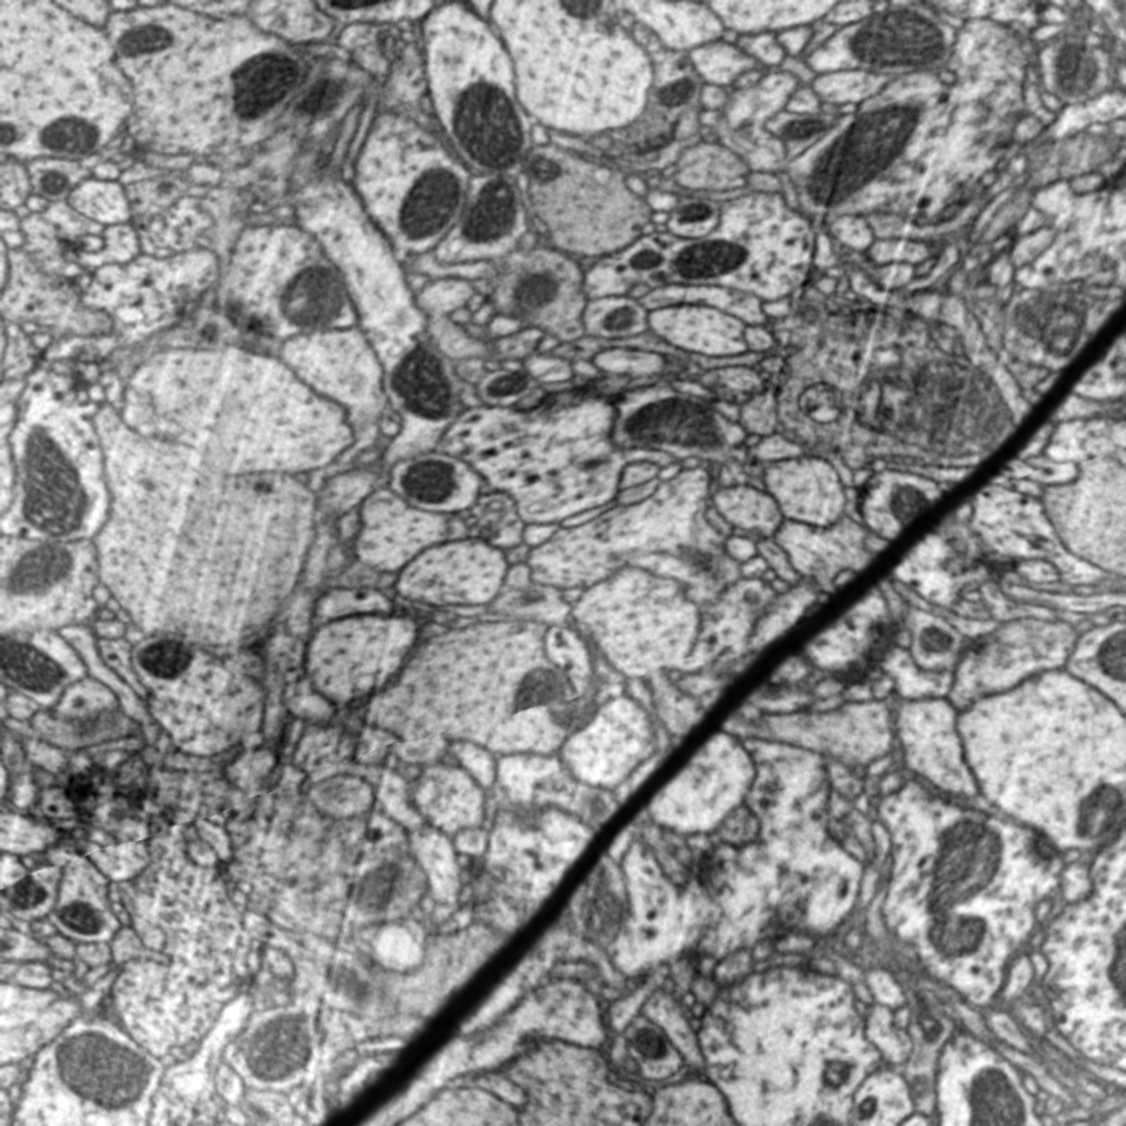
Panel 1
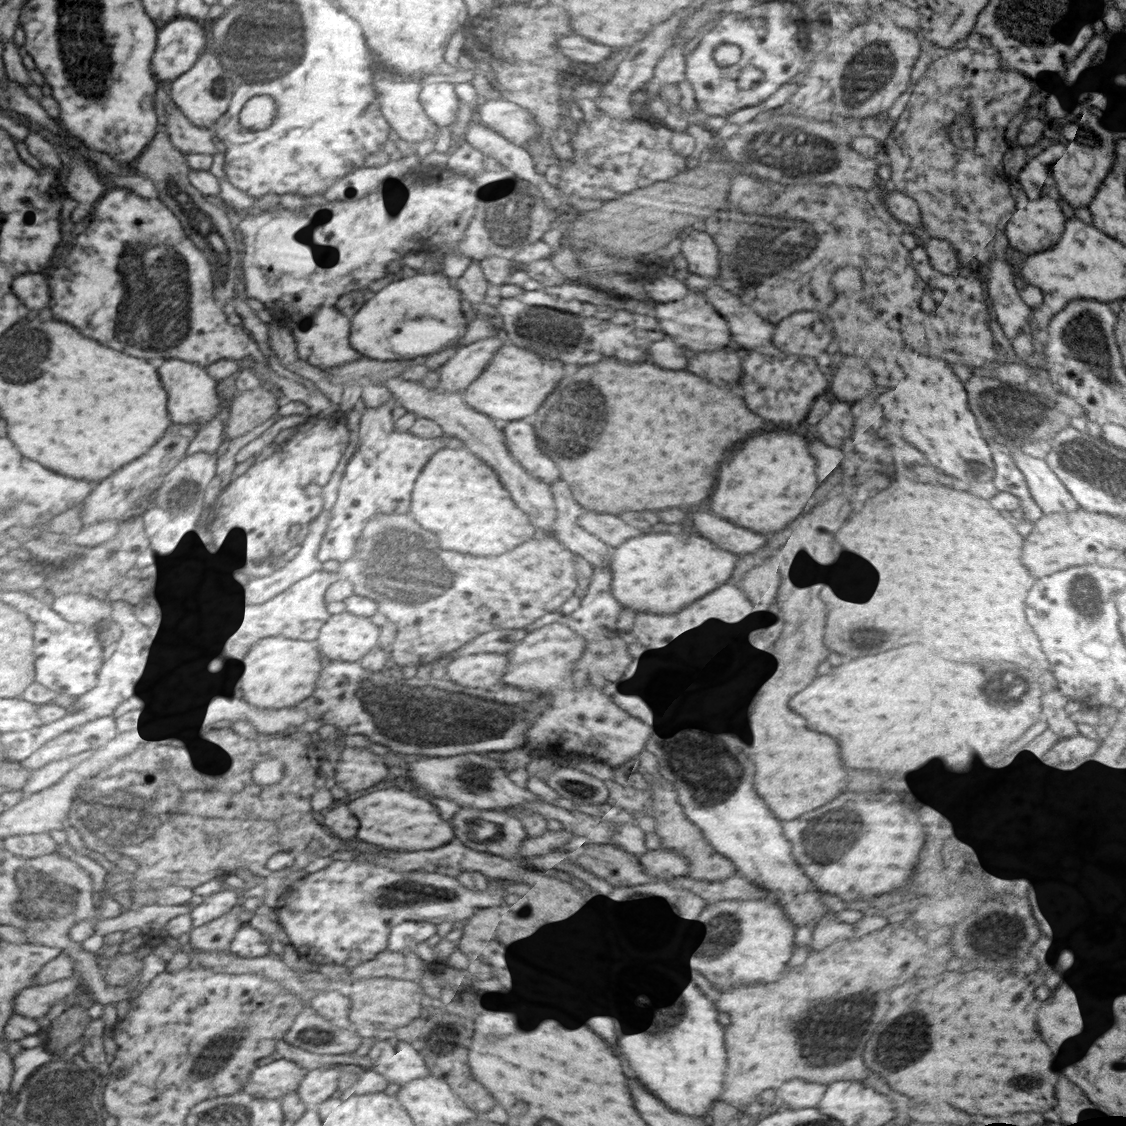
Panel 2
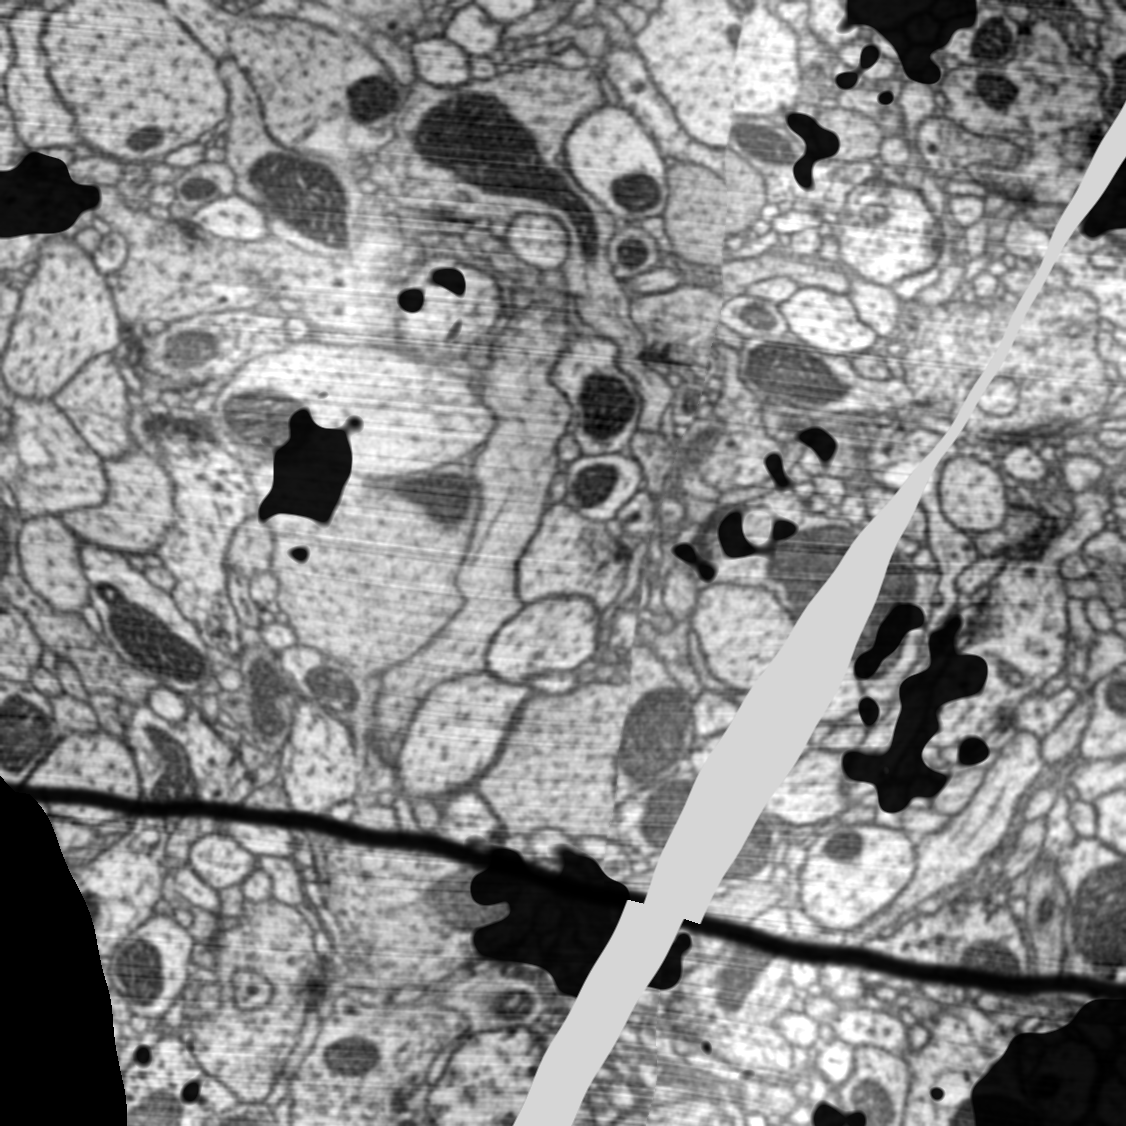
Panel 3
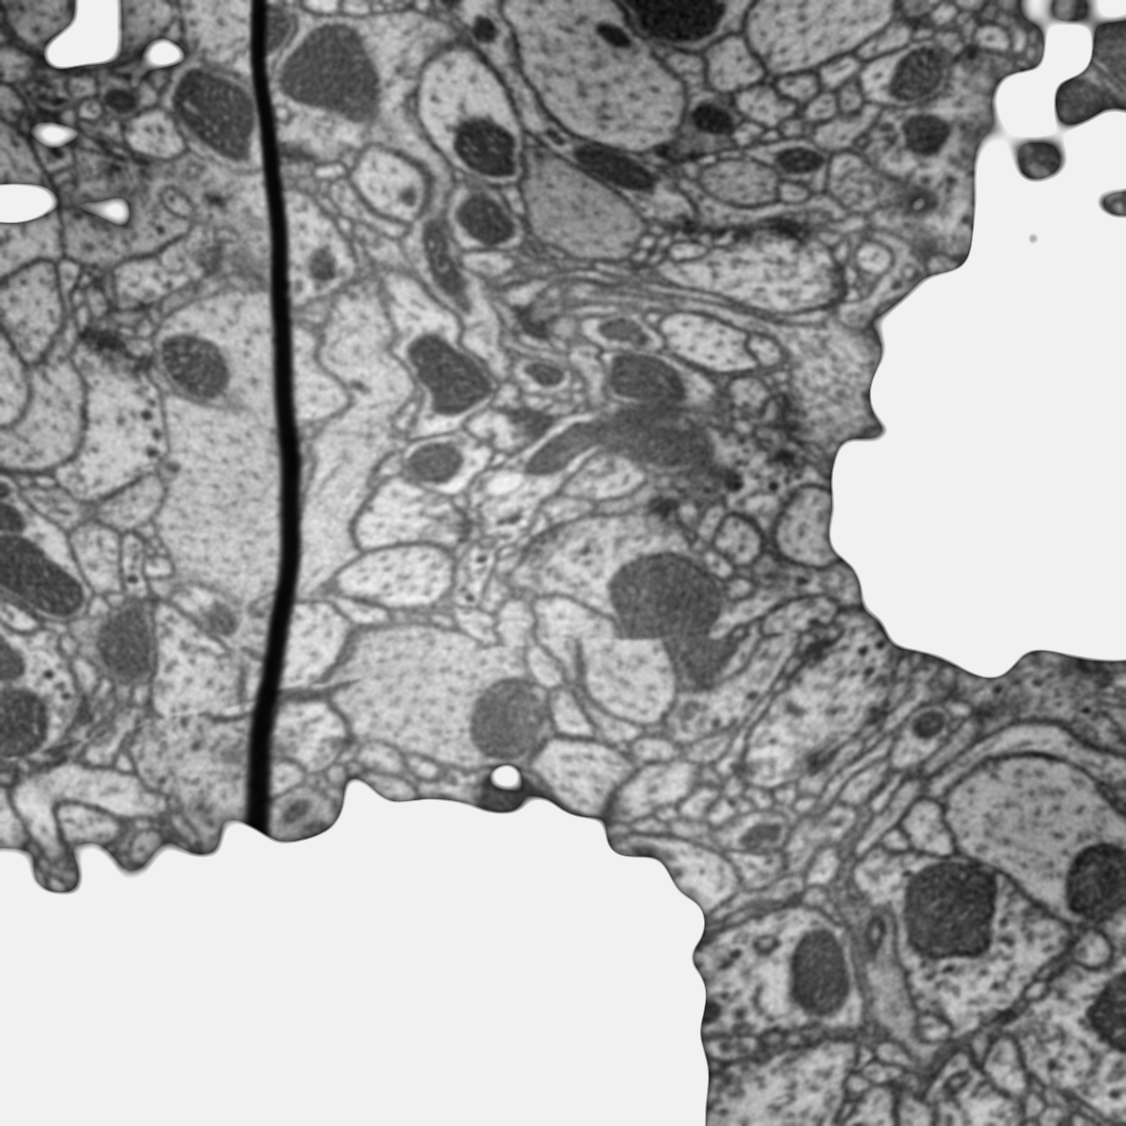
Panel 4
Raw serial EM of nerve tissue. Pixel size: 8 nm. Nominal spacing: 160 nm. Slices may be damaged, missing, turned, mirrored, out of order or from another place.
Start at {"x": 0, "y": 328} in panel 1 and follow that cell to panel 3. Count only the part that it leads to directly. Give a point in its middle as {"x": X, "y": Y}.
{"x": 94, "y": 399}

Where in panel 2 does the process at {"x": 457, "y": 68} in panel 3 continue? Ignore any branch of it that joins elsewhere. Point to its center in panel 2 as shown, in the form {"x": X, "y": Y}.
{"x": 862, "y": 1111}

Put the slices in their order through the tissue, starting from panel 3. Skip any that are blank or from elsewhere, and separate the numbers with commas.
3, 4, 2, 1

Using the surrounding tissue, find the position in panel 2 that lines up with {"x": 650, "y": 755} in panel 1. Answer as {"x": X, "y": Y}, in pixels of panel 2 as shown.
{"x": 492, "y": 373}

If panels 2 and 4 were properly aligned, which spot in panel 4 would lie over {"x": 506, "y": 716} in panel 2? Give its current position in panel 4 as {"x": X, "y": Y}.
{"x": 592, "y": 434}

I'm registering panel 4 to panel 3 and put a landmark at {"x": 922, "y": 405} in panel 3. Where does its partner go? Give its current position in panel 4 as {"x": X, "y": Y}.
{"x": 808, "y": 439}

